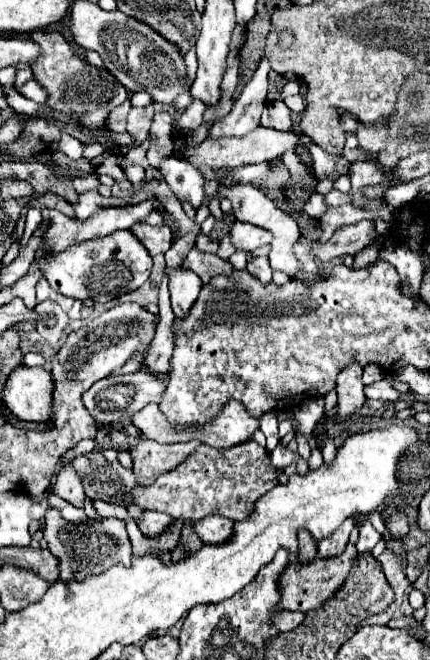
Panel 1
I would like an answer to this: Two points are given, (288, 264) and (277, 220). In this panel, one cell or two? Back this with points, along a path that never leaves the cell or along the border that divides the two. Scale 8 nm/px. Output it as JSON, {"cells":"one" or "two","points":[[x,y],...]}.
{"cells":"one","points":[[283,242]]}

